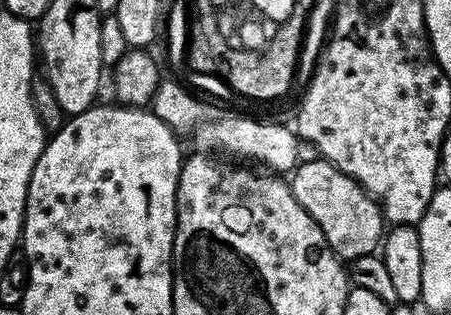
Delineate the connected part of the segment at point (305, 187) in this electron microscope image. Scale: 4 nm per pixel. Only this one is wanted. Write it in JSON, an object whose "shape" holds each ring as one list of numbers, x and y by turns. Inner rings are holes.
{"shape":[[314,156,311,162,305,162,293,171,289,179,290,190,306,209,308,216,316,220,320,232,324,232,324,240,328,240,330,247,342,260,375,253,384,237,384,219,378,201,371,198,352,176,340,172,340,168,325,158]]}

